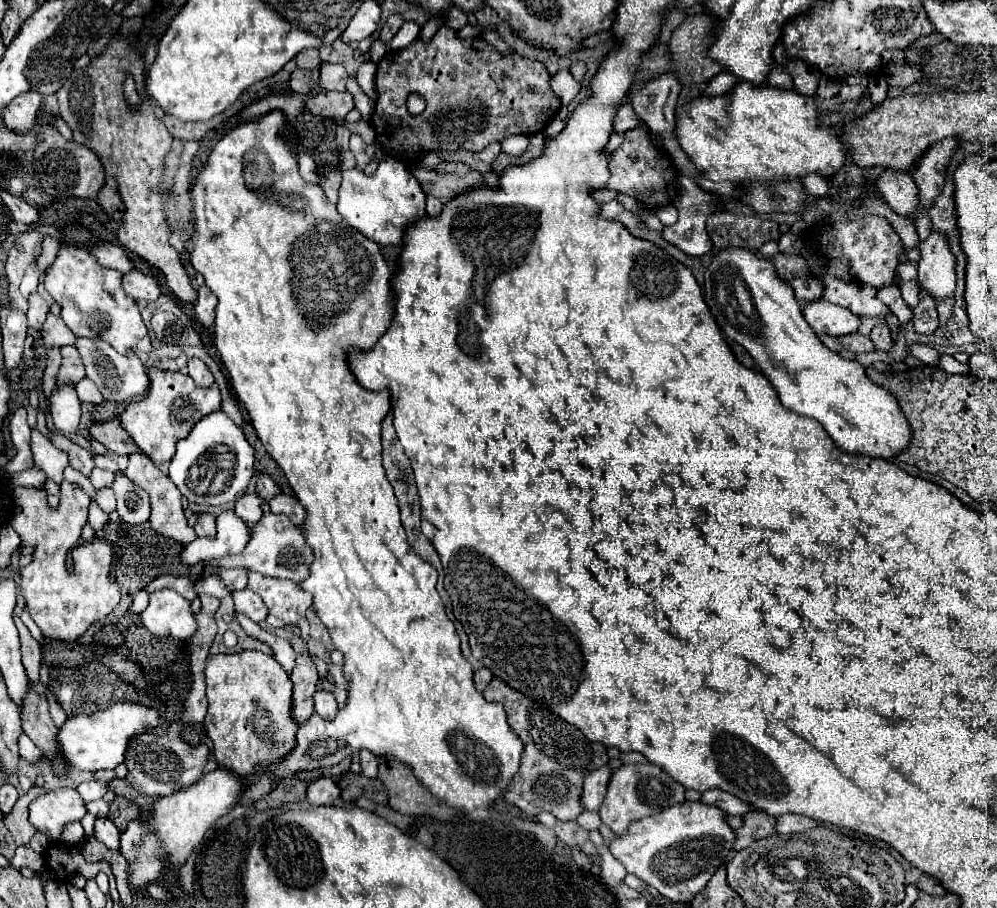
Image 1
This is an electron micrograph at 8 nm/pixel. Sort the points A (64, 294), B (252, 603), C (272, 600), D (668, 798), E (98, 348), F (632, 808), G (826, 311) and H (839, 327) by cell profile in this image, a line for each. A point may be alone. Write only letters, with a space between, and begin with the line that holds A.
A
B
C
D F
E
G H

